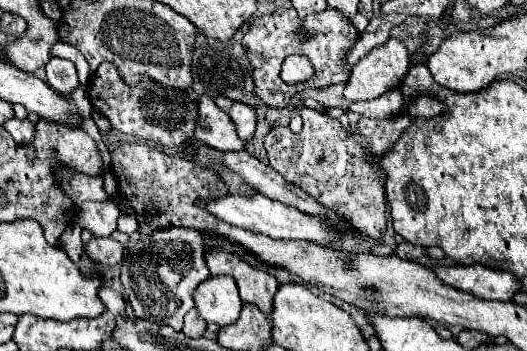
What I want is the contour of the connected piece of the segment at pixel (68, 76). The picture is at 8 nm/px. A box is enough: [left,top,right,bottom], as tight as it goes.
[46,58,80,94]

